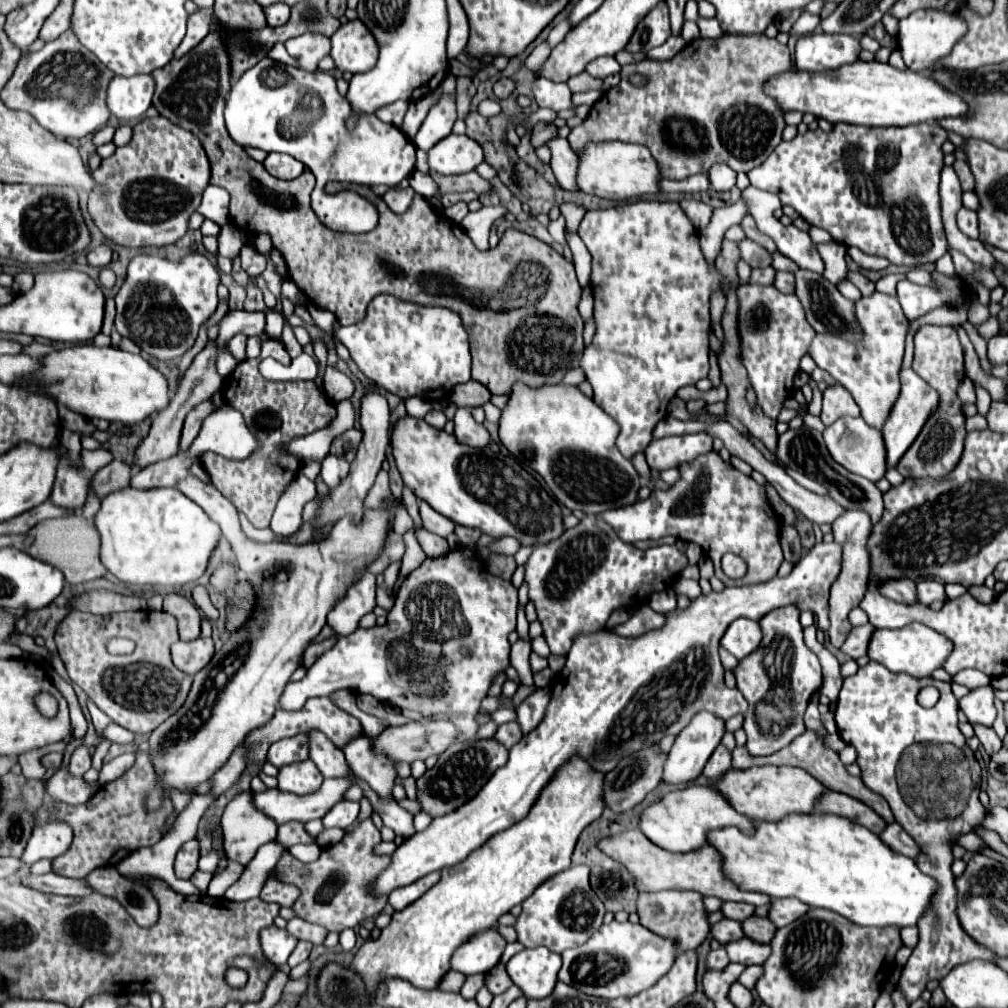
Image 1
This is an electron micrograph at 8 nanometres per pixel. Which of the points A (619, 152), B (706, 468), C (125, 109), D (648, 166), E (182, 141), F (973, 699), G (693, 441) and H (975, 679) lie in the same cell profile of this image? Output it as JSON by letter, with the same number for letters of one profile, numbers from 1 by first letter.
{"A":1,"B":2,"C":3,"D":1,"E":4,"F":5,"G":6,"H":7}

